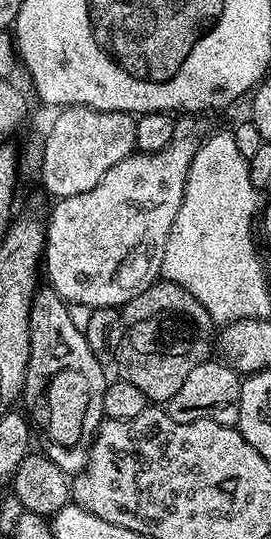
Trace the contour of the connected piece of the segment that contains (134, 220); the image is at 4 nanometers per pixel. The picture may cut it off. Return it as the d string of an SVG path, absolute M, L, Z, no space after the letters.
M175 136L155 154L135 152L120 164L108 168L104 176L88 192L80 196L59 198L53 203L54 211L46 223L46 248L44 251L44 274L50 277L49 289L55 290L68 304L90 306L89 308L121 308L128 300L140 296L144 288L159 281L162 272L162 257L168 244L176 212L186 187L186 177L199 143L190 138Z

